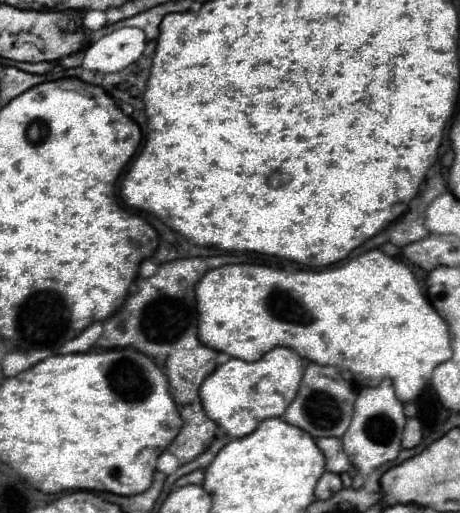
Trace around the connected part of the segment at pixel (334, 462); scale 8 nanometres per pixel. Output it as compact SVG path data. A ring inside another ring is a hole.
M316 438L316 444L324 452L328 472L342 474L350 468L350 460L348 460L348 456L342 448L342 442L338 438Z

